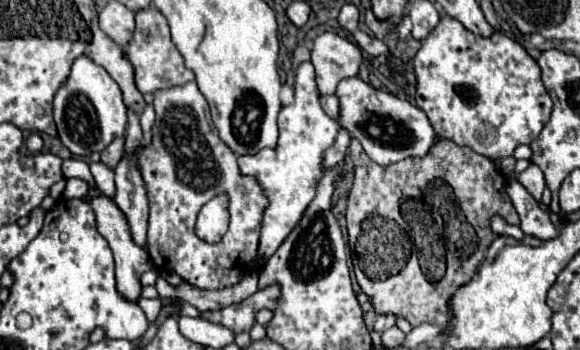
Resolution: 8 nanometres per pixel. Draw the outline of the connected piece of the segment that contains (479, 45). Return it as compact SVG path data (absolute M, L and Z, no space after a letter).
M444 16L422 42L422 48L414 56L414 72L416 106L430 118L436 134L458 146L468 146L494 162L512 156L516 146L530 144L542 132L552 112L552 100L540 80L540 66L518 42L506 38L502 32L496 32L492 38L476 36L450 16Z

